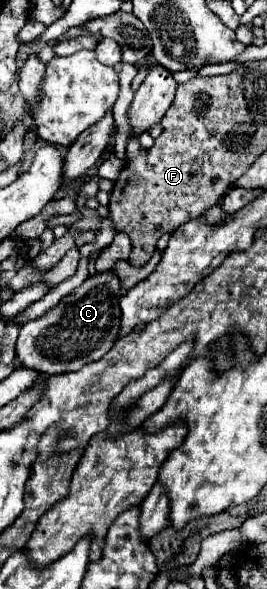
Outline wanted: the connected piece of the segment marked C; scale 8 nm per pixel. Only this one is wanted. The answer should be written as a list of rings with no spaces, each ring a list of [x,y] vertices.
[[[114,271],[88,277],[46,315],[24,323],[16,341],[16,357],[24,367],[46,375],[78,371],[82,365],[104,357],[120,333],[120,279]]]

